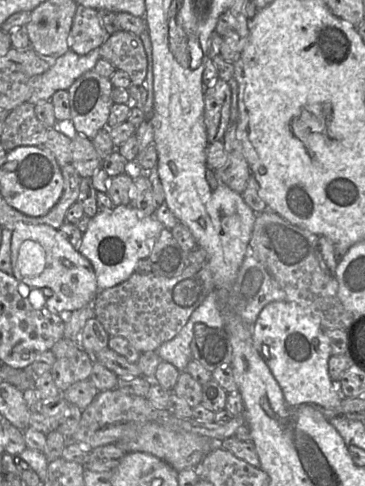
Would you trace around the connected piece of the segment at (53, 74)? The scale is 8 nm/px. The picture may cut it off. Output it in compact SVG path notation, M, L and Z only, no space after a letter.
M95 48L85 55L68 50L63 55L48 59L51 67L34 79L32 95L28 102L51 102L51 97L58 90L68 90L73 82L87 71L93 70L100 57L100 49Z

